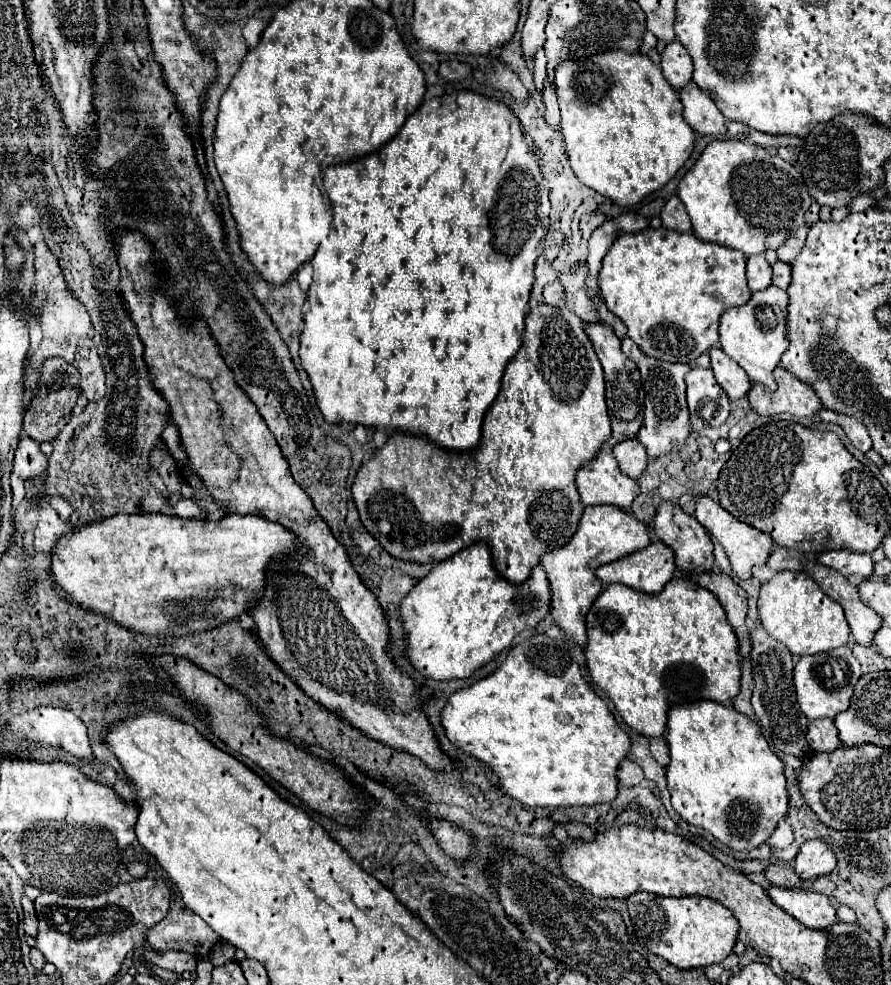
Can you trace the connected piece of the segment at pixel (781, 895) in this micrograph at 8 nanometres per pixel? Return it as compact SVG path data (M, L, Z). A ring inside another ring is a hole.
M774 885L768 889L768 893L780 909L784 909L808 929L826 929L838 923L836 907L822 893L804 889L782 889Z

